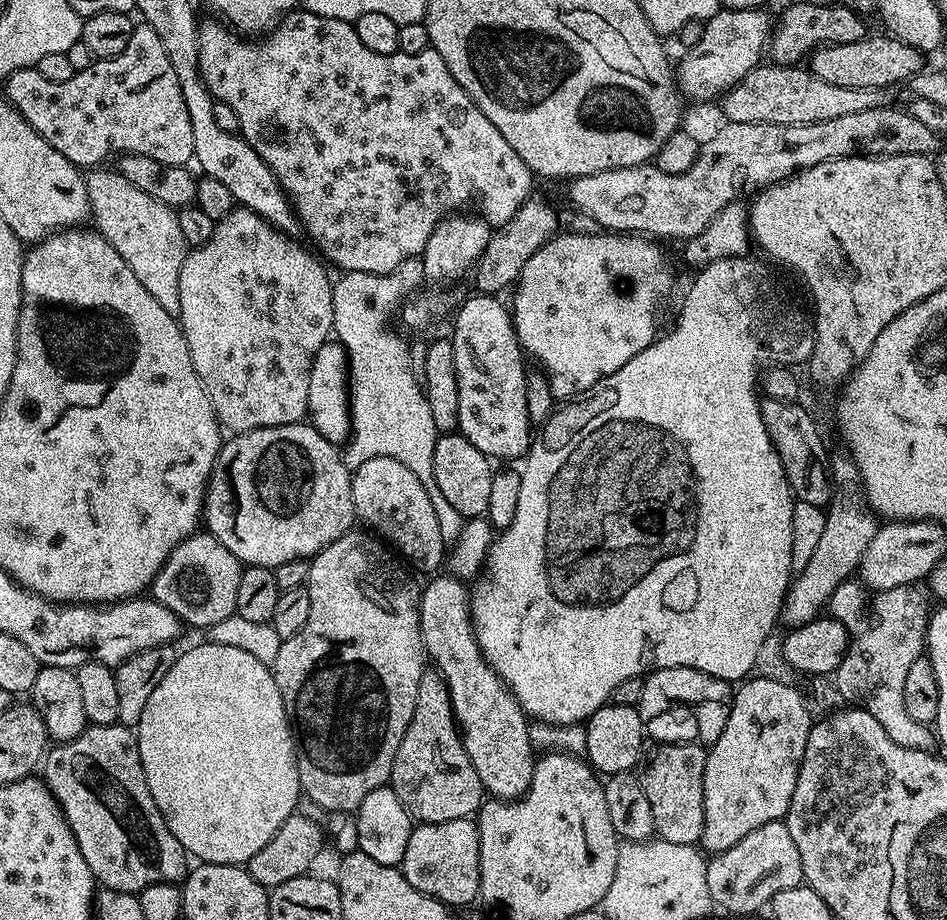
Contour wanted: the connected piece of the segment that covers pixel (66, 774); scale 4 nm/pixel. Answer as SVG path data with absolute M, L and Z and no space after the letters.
M119 722L93 724L72 741L57 743L53 748L43 757L42 779L60 803L78 842L78 850L82 850L82 858L86 858L86 866L90 866L97 885L139 894L146 886L176 884L187 877L189 857L178 838L170 834L170 826L166 826L158 806L154 806L154 798L150 798L150 786L146 786L146 774L142 770L133 729L125 728Z

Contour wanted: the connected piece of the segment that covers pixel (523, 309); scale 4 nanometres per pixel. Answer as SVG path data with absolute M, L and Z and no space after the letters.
M568 232L557 234L552 239L540 247L538 251L530 258L530 262L526 262L526 266L522 266L520 278L514 285L514 293L516 297L510 303L510 311L516 326L516 337L520 340L521 349L529 357L532 356L536 360L540 360L543 375L547 377L549 388L552 395L556 398L572 398L577 393L583 394L588 389L595 386L602 378L606 378L610 374L614 374L614 370L618 370L622 366L626 366L626 362L630 362L630 358L634 358L634 354L638 354L642 350L646 350L652 345L653 340L657 339L658 331L656 327L660 324L660 311L664 308L664 303L672 296L672 287L676 284L676 268L672 265L672 260L659 248L655 239L649 238L643 234L600 234L602 236L591 236L588 232Z

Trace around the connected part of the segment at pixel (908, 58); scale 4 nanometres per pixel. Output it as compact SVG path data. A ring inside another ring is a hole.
M869 35L867 38L849 44L826 44L811 53L810 70L822 82L834 82L834 86L851 88L879 88L888 90L891 84L900 84L921 71L922 53L914 46L904 44L891 35Z

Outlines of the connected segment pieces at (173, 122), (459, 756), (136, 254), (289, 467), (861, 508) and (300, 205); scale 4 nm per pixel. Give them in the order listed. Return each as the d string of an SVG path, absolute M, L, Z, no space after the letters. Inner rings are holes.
M140 22L132 29L132 41L130 46L126 46L126 50L122 50L122 54L118 54L109 60L96 60L91 68L76 72L74 78L70 78L70 82L50 82L44 78L42 74L38 74L36 67L19 69L6 80L6 95L9 104L13 108L18 109L22 114L22 118L26 118L26 122L30 122L30 126L38 133L42 134L42 138L46 138L46 142L56 140L54 150L62 153L70 163L79 166L84 170L92 170L103 162L107 156L119 157L121 154L125 156L132 155L148 155L150 158L156 159L164 164L187 165L193 159L192 151L194 150L194 130L190 126L190 114L186 110L186 102L182 98L182 86L178 86L178 74L174 74L174 66L170 62L170 54L166 52L166 46L162 44L162 38L154 32L154 30L146 23Z
M425 670L422 682L418 684L418 702L414 702L414 714L410 718L410 726L406 726L406 734L394 754L390 787L394 794L406 806L406 810L417 820L425 824L466 820L479 813L480 805L486 799L484 783L478 778L478 770L470 762L464 749L464 741L460 734L455 716L452 715L450 690L440 673Z
M104 170L89 171L86 176L88 197L92 203L91 213L94 215L94 220L96 216L96 222L100 226L100 228L98 227L99 235L108 240L110 246L114 246L114 250L118 250L118 254L122 254L126 266L130 266L130 270L134 270L138 282L142 282L142 286L146 286L146 290L150 290L150 294L154 294L158 306L162 306L162 310L166 310L170 315L179 317L178 284L182 274L182 262L190 251L189 245L184 243L179 215L172 208L156 201L150 194L143 193L142 190L138 190L137 186L131 185L126 178L120 175L119 171L100 171Z
M301 422L298 424L287 424L277 428L259 428L253 432L242 432L231 437L232 441L225 443L220 449L216 464L212 467L212 476L208 479L208 494L206 497L206 528L207 531L230 554L238 557L241 565L254 568L277 569L281 564L293 563L296 560L307 561L322 551L326 546L330 546L338 538L342 538L347 532L353 531L358 517L355 512L354 498L352 497L352 477L349 465L342 455L341 449L337 445L331 444L318 430L312 427L311 423Z
M847 455L840 456L837 460L835 457L831 470L834 495L832 503L826 509L822 538L814 550L814 558L810 558L810 566L795 573L788 589L788 597L784 600L782 620L792 628L817 619L825 611L834 590L838 590L838 586L859 569L866 548L870 546L870 542L874 542L878 527L878 517L868 506L864 479L860 476L856 463Z
M303 10L287 17L275 32L265 35L259 42L241 38L231 27L220 22L215 23L201 23L198 38L200 73L206 82L208 93L212 95L213 101L228 104L230 110L238 114L239 135L243 136L245 142L272 167L272 173L280 179L280 185L289 197L295 198L294 208L299 219L303 223L304 220L308 223L309 234L320 243L321 250L340 267L341 273L386 274L402 266L402 262L417 259L423 253L426 242L430 242L430 234L434 234L434 230L444 221L444 217L463 209L460 207L471 200L480 203L479 215L483 216L493 229L503 229L533 195L532 169L526 166L526 162L522 162L522 158L518 158L518 154L514 154L514 146L510 146L510 142L502 138L494 122L490 122L490 118L486 118L486 114L478 110L478 106L466 94L466 90L458 86L446 62L442 62L440 55L430 46L418 54L400 51L394 54L378 54L365 46L349 21L316 16L313 12Z

